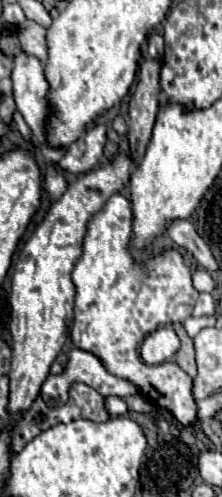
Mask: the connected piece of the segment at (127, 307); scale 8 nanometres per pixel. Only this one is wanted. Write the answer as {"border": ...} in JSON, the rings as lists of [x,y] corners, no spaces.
{"border":[[[115,193],[91,219],[83,255],[75,263],[71,275],[77,289],[71,339],[75,347],[95,353],[113,375],[139,385],[143,395],[149,395],[147,391],[155,389],[159,395],[149,395],[147,401],[171,411],[175,419],[187,427],[197,419],[191,377],[175,363],[145,365],[139,347],[147,333],[153,333],[159,325],[173,321],[183,323],[191,315],[199,293],[191,285],[191,269],[175,249],[165,251],[145,265],[135,265],[129,251],[129,239],[131,203],[121,193]]]}

